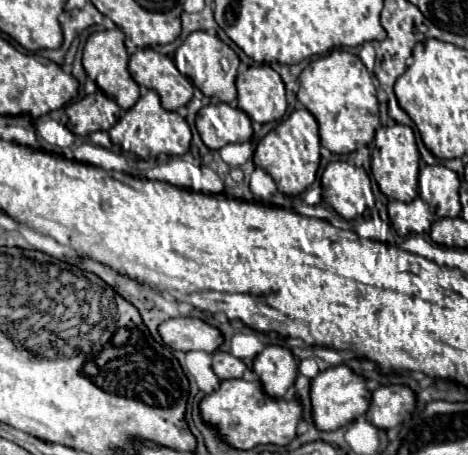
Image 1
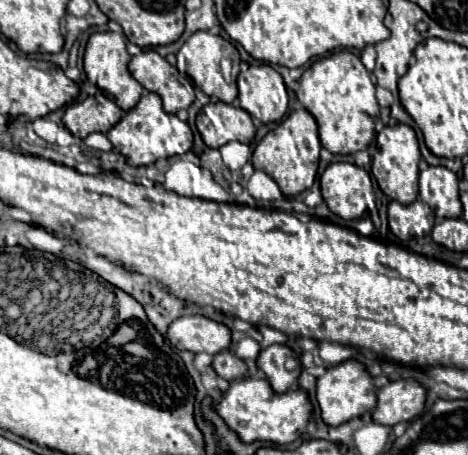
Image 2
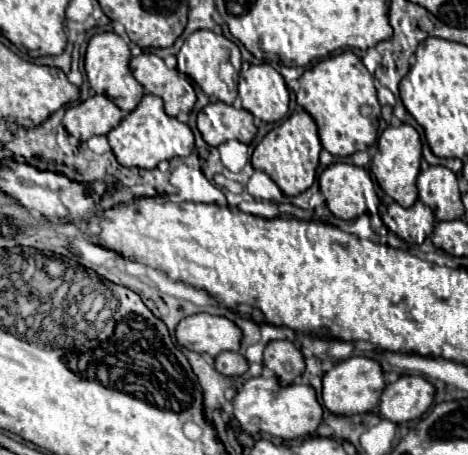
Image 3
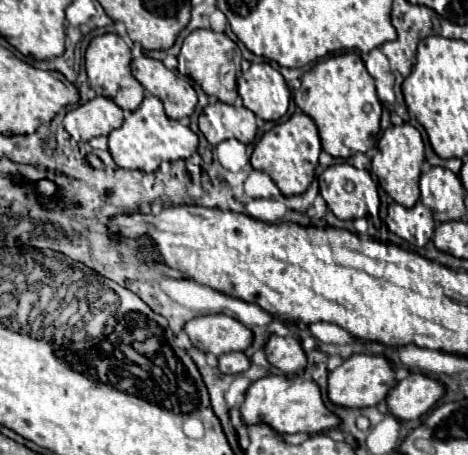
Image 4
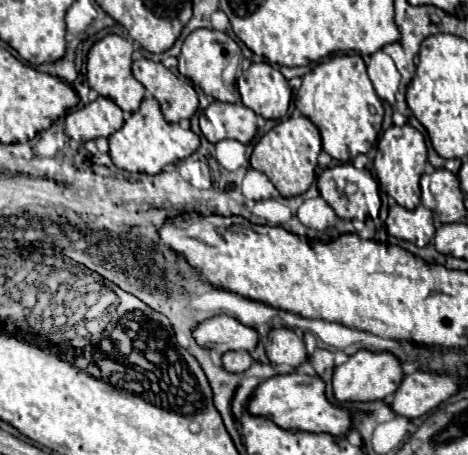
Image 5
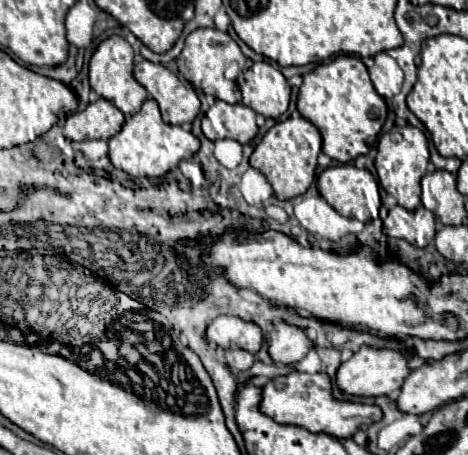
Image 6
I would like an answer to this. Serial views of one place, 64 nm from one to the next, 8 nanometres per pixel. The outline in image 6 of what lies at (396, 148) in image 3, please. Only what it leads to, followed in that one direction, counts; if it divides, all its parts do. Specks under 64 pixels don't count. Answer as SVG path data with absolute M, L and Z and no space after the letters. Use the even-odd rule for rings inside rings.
M406 124L406 126L394 126L390 132L386 132L378 142L378 154L374 160L380 186L392 194L400 206L408 210L416 210L420 206L420 180L426 174L430 154L428 154L428 140L422 130Z

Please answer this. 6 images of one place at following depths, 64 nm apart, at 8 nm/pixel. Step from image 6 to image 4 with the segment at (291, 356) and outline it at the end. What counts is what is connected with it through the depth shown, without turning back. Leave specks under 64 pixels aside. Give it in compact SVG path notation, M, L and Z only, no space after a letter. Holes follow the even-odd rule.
M272 334L264 352L266 352L266 360L272 366L276 366L282 374L294 376L306 368L306 354L302 350L300 340L294 336Z

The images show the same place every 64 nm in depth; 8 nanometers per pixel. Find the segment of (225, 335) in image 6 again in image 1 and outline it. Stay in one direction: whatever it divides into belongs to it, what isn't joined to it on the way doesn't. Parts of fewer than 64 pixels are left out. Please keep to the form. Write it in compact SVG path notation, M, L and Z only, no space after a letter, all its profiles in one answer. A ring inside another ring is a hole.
M200 318L166 320L160 324L160 336L170 348L182 352L190 352L190 350L216 352L224 344L222 332Z

